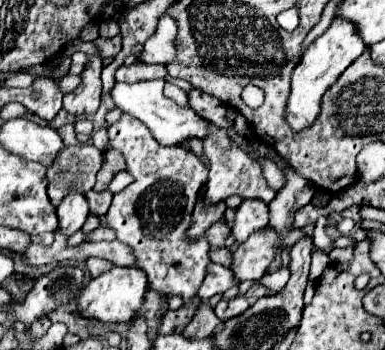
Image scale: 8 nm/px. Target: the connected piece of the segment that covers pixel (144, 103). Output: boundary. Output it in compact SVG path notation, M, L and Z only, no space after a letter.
M141 80L135 84L125 84L125 82L115 82L111 90L111 98L119 110L125 114L139 118L145 122L145 126L153 132L159 144L163 146L173 146L173 144L183 144L189 136L203 138L207 134L207 124L205 120L197 118L197 114L189 108L177 106L173 100L163 96L163 84L165 80Z

